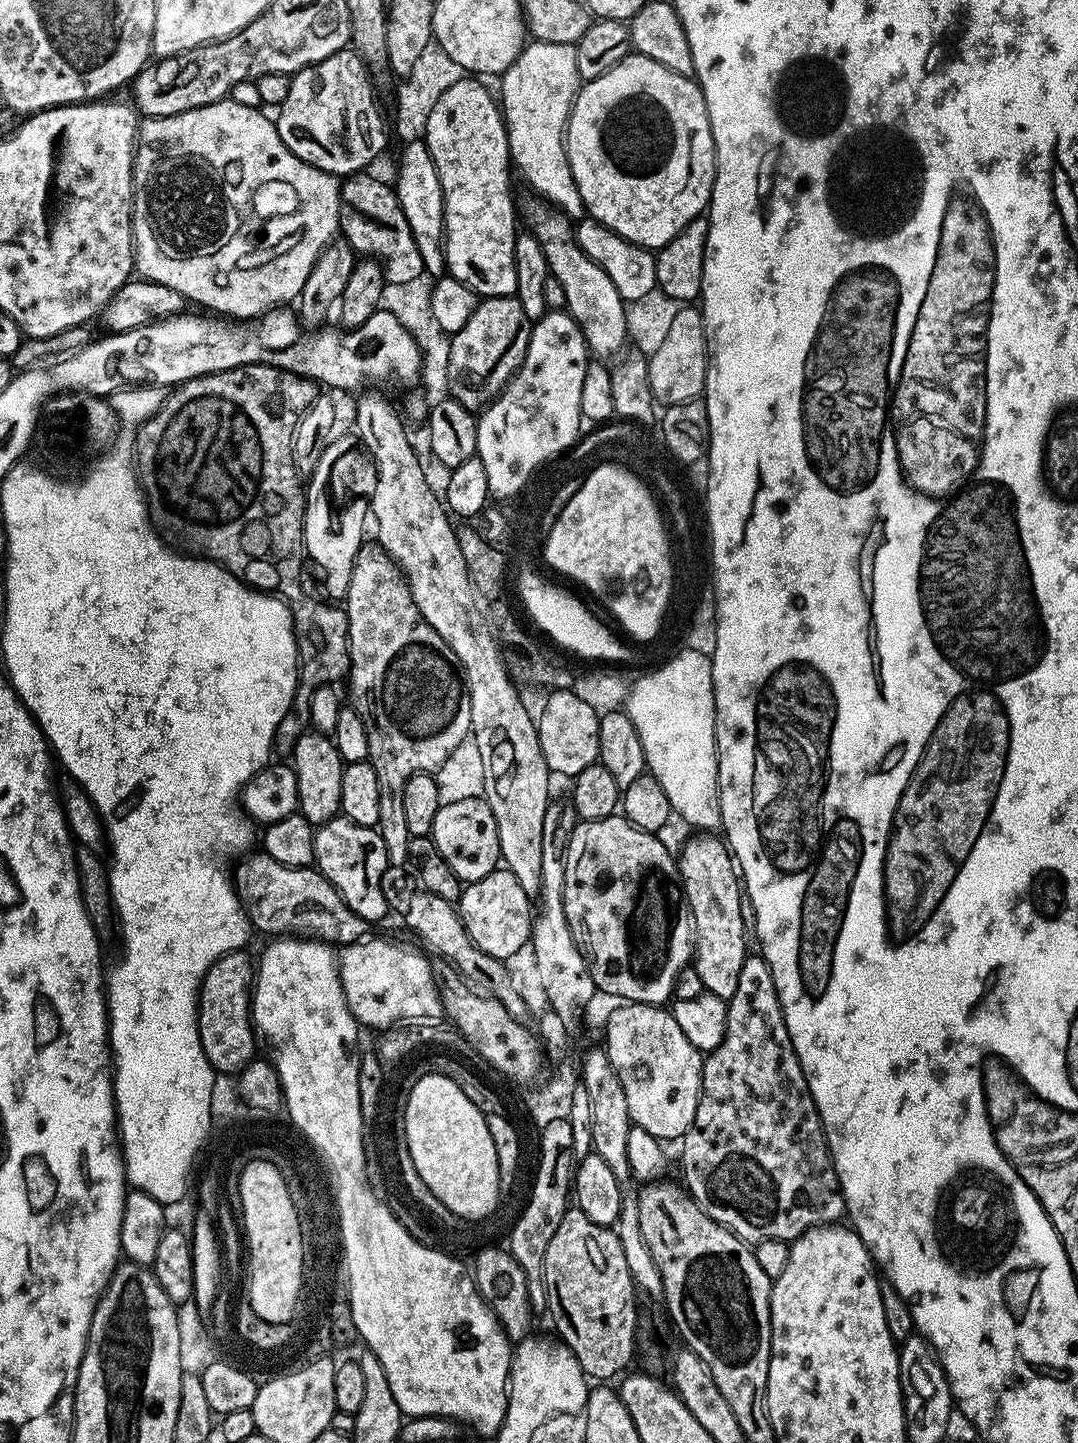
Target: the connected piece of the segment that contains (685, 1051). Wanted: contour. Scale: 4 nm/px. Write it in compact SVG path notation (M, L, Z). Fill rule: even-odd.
M624 1002L619 1007L620 1009L608 1020L606 1051L622 1082L622 1090L626 1090L626 1106L630 1106L633 1125L648 1131L661 1142L679 1141L687 1134L698 1110L704 1056L699 1048L692 1046L690 1038L682 1034L682 1029L678 1027L678 1022L674 1022L671 1011L644 1010L641 1011L644 1012L641 1016L635 1016L631 1003Z

